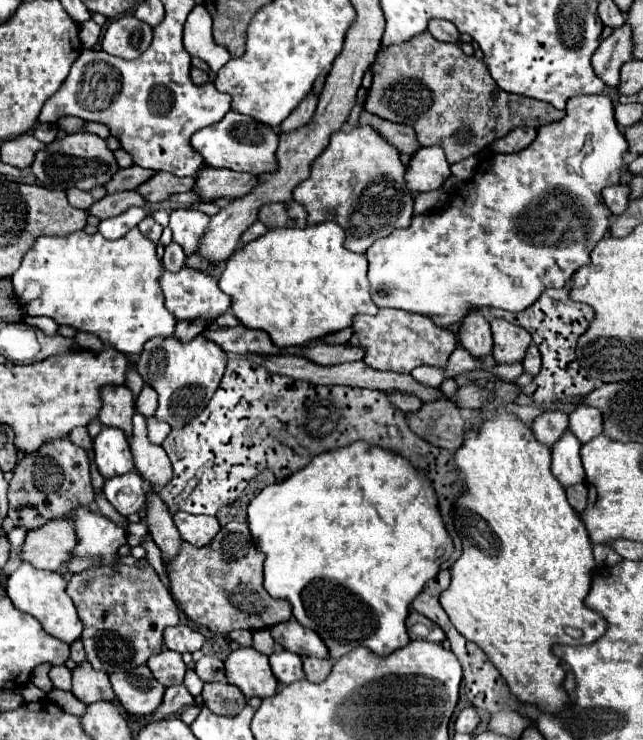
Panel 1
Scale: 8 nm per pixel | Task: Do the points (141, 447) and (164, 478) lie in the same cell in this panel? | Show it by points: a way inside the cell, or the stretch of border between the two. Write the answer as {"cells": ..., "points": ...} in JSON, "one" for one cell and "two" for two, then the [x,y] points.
{"cells":"one","points":[[152,459]]}

